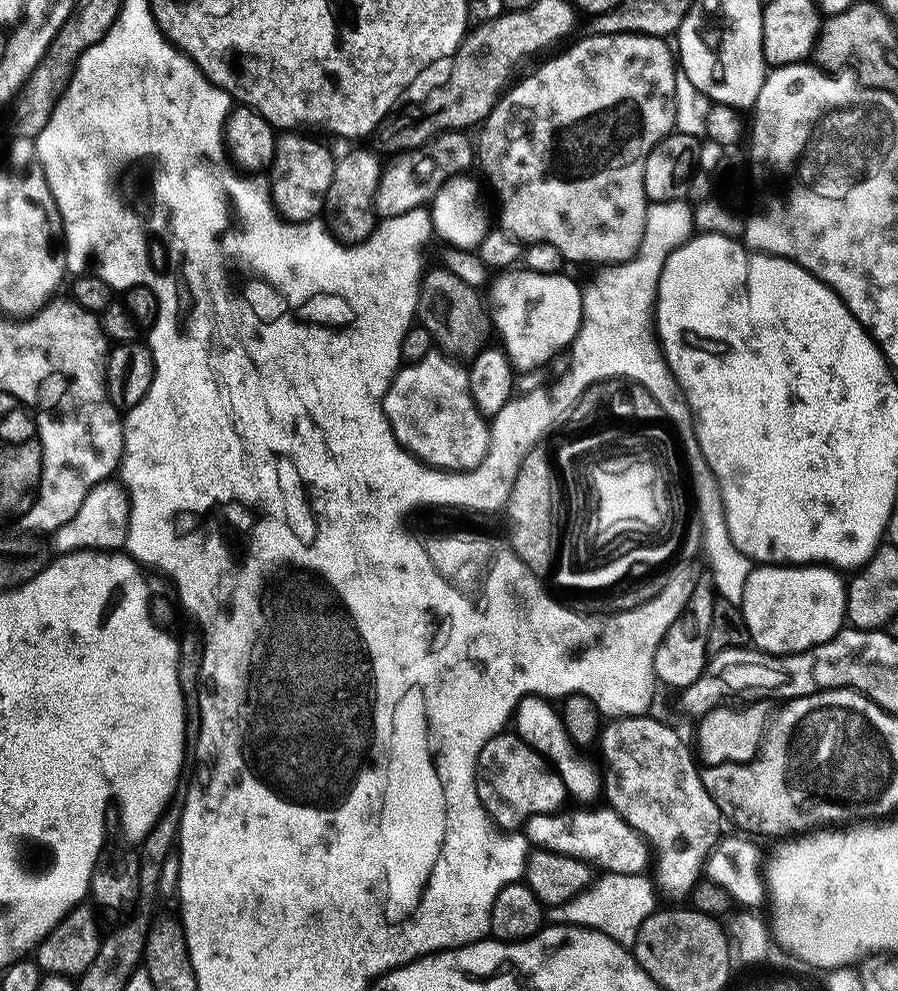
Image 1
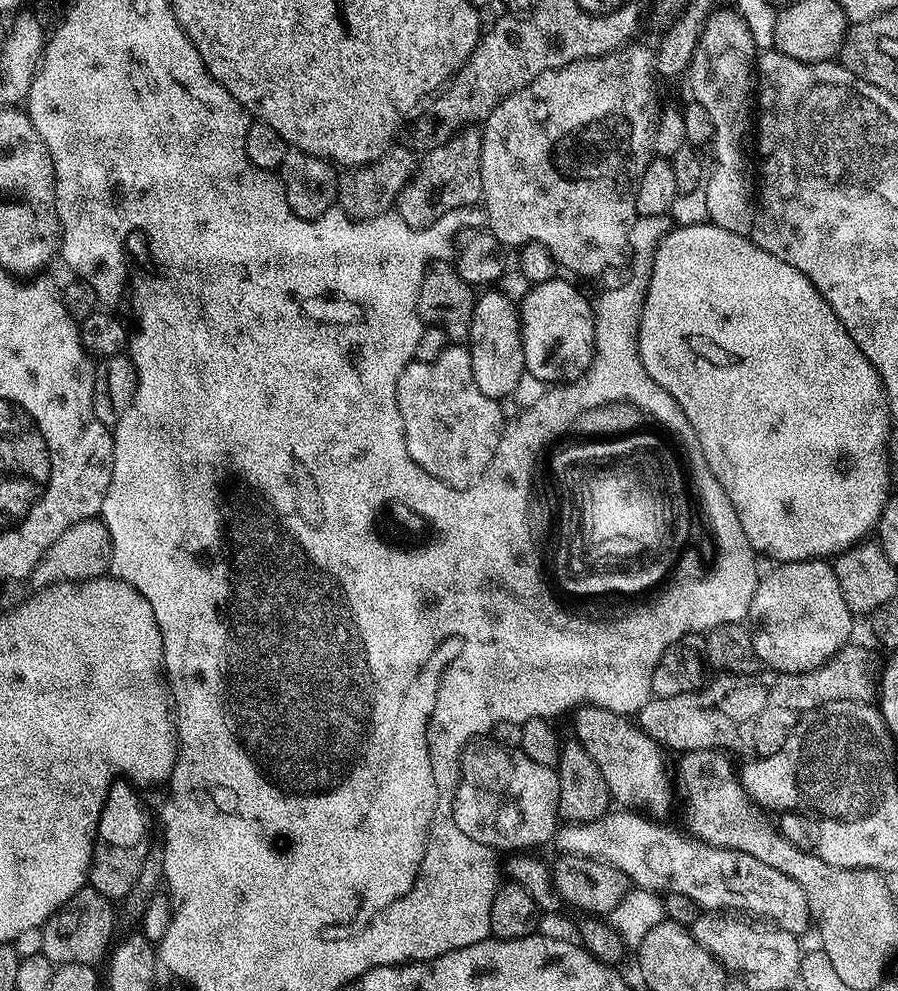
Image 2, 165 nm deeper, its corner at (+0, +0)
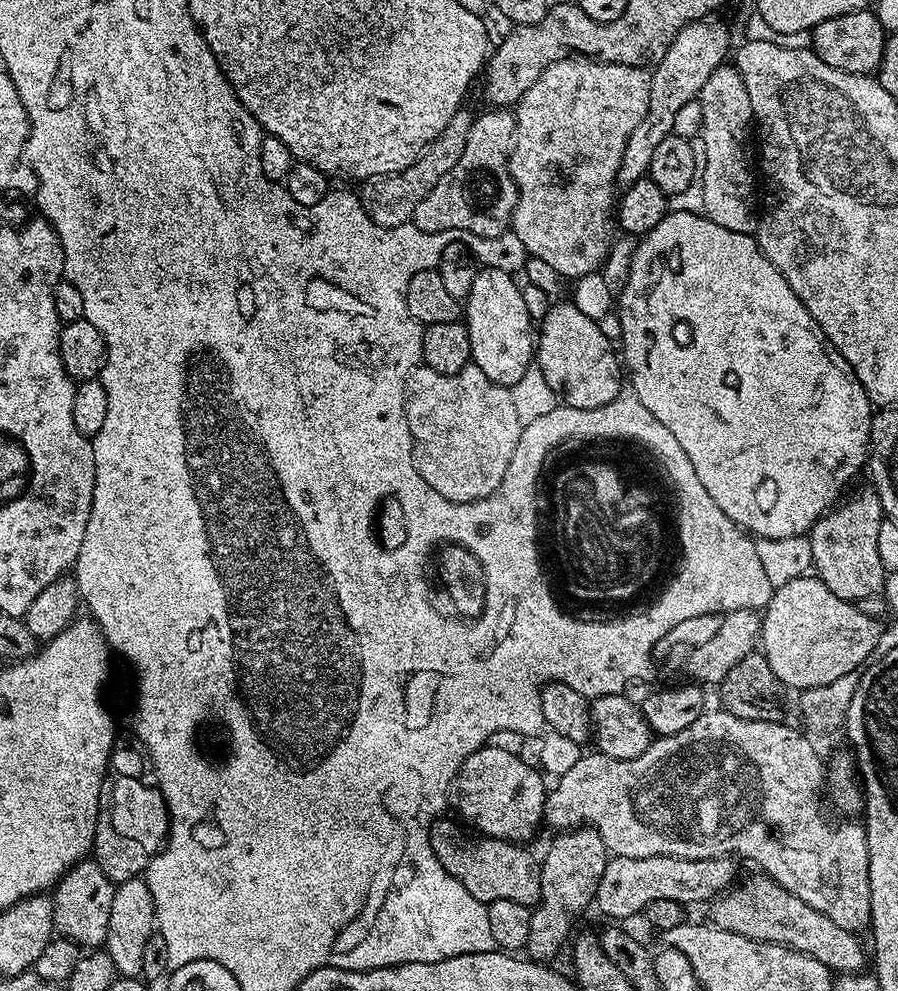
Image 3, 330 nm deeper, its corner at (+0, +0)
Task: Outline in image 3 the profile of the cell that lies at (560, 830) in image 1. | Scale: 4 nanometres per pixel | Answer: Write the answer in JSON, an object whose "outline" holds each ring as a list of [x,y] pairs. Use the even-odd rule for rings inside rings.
{"outline":[[[756,874],[752,884],[745,888],[735,888],[715,901],[715,927],[737,932],[751,940],[784,944],[796,952],[805,952],[807,956],[815,956],[818,962],[822,962],[836,974],[856,974],[863,969],[860,967],[864,964],[864,948],[856,941],[859,940],[857,935],[842,930],[842,926],[834,926],[829,916],[824,916],[802,898],[790,894],[771,876]]]}

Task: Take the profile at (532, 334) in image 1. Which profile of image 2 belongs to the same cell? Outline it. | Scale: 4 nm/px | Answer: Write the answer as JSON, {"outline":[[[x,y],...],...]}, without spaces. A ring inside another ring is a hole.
{"outline":[[[553,278],[542,282],[541,284],[531,285],[524,296],[524,301],[519,301],[518,311],[520,313],[520,333],[522,334],[522,346],[524,347],[524,366],[530,373],[534,374],[534,378],[542,378],[544,383],[549,386],[555,386],[561,382],[571,382],[583,376],[584,372],[592,366],[592,360],[596,357],[596,318],[594,315],[593,305],[587,300],[574,285],[568,280],[560,280],[561,278]]]}

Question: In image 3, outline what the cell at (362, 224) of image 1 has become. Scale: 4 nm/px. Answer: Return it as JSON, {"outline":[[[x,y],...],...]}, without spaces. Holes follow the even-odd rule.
{"outline":[[[461,106],[454,114],[452,123],[446,126],[446,130],[438,138],[434,138],[420,153],[420,157],[410,166],[406,166],[406,170],[372,176],[369,180],[363,181],[358,188],[358,199],[364,213],[383,228],[405,227],[411,221],[418,202],[422,202],[422,198],[426,198],[426,194],[430,194],[430,190],[438,186],[438,178],[449,172],[454,162],[458,162],[458,158],[464,153],[466,134],[470,134],[473,119],[473,113],[468,113],[467,107]]]}

